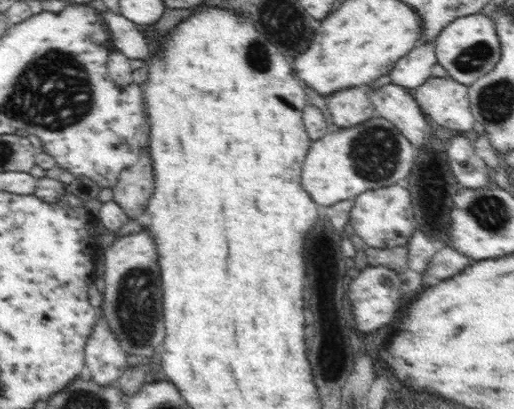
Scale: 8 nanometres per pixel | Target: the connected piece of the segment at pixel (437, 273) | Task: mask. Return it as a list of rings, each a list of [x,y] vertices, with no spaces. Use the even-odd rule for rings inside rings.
[[[439,247],[437,254],[429,261],[427,268],[421,276],[424,286],[433,280],[445,280],[461,272],[466,266],[474,263],[468,256],[453,250],[451,247]]]

